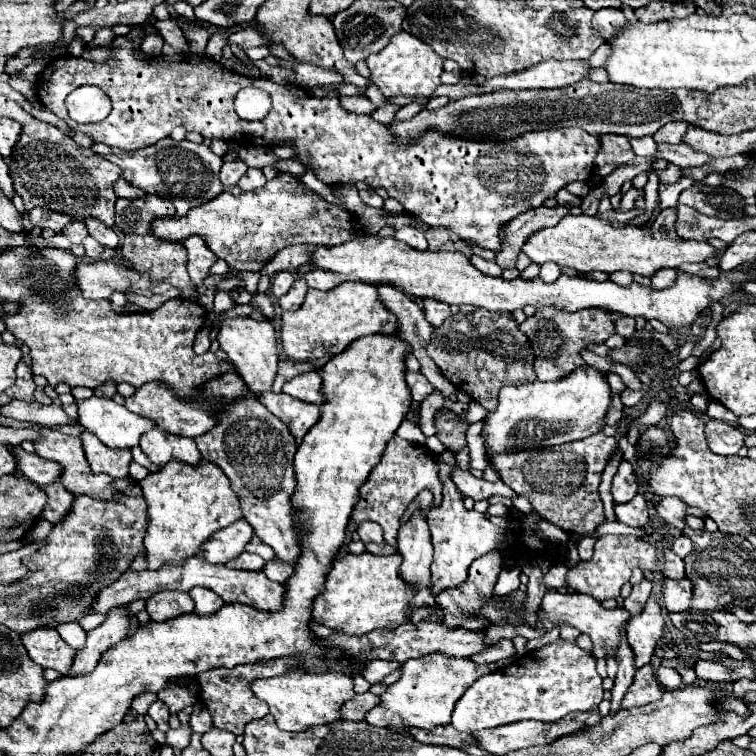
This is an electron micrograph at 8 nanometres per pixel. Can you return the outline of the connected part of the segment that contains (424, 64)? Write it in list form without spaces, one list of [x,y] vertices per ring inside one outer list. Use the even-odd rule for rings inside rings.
[[[400,32],[392,38],[392,44],[388,44],[382,52],[368,56],[366,60],[370,68],[370,82],[376,84],[376,88],[384,94],[384,98],[394,96],[416,96],[416,98],[430,98],[434,90],[440,86],[440,74],[442,58],[422,40],[414,38],[408,32]]]

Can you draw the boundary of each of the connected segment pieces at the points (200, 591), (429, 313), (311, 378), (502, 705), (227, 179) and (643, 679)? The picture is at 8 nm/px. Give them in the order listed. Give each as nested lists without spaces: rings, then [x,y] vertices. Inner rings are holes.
[[[196,586],[196,588],[190,590],[190,596],[192,596],[194,604],[196,604],[196,610],[194,610],[194,612],[200,614],[200,616],[216,614],[216,612],[224,606],[224,602],[220,600],[220,596],[216,596],[216,592],[212,592],[212,590],[208,590],[208,588]]]
[[[424,300],[424,316],[434,328],[438,328],[450,316],[450,308],[436,300]]]
[[[306,372],[306,374],[300,374],[300,376],[292,378],[290,382],[286,382],[282,392],[290,394],[292,398],[298,398],[302,402],[322,404],[324,396],[320,394],[320,386],[322,386],[322,378],[318,376],[318,372]]]
[[[560,638],[554,644],[524,654],[506,668],[478,678],[458,700],[452,712],[452,726],[458,732],[472,734],[520,720],[554,722],[570,712],[592,710],[602,702],[602,692],[596,658]]]
[[[234,160],[234,162],[224,162],[222,166],[222,172],[220,172],[220,180],[224,186],[230,186],[230,184],[236,184],[244,172],[248,170],[246,162],[244,160]]]
[[[644,664],[642,668],[636,670],[634,682],[628,688],[628,692],[622,698],[622,708],[632,708],[632,706],[642,706],[648,702],[654,702],[662,696],[662,686],[658,684],[654,676],[652,664]]]

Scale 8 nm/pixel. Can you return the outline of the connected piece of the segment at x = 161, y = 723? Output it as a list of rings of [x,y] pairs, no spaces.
[[[156,700],[156,702],[150,706],[148,714],[150,714],[150,718],[158,724],[158,730],[168,732],[168,718],[170,718],[170,714],[168,714],[168,706],[166,706],[164,702]]]

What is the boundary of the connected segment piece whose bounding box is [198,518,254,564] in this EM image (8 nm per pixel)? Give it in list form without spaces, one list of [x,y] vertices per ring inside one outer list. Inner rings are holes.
[[[240,518],[238,522],[226,526],[224,530],[218,530],[214,536],[210,536],[202,546],[200,546],[200,558],[210,562],[210,564],[224,564],[228,560],[234,560],[244,546],[252,538],[252,526]],[[230,530],[230,532],[228,532]]]

